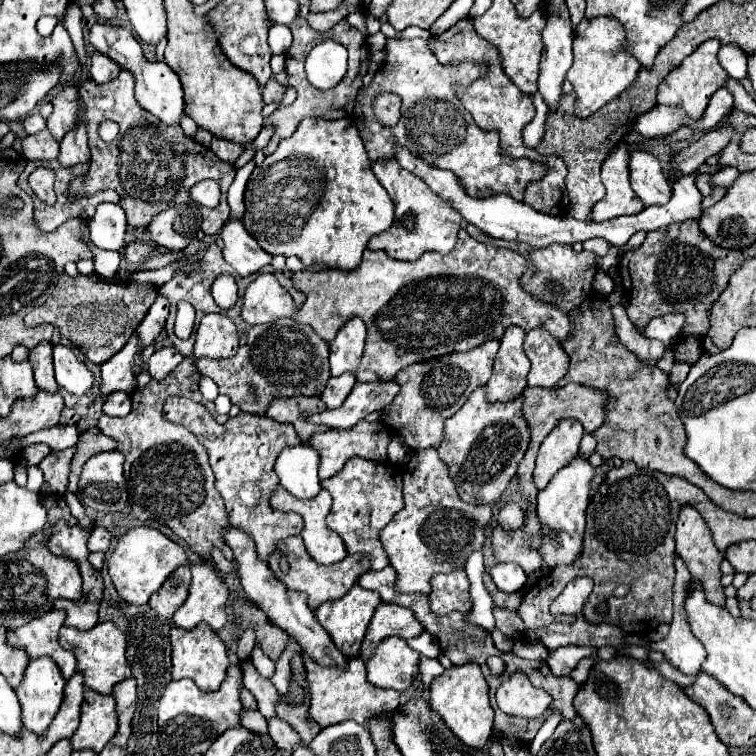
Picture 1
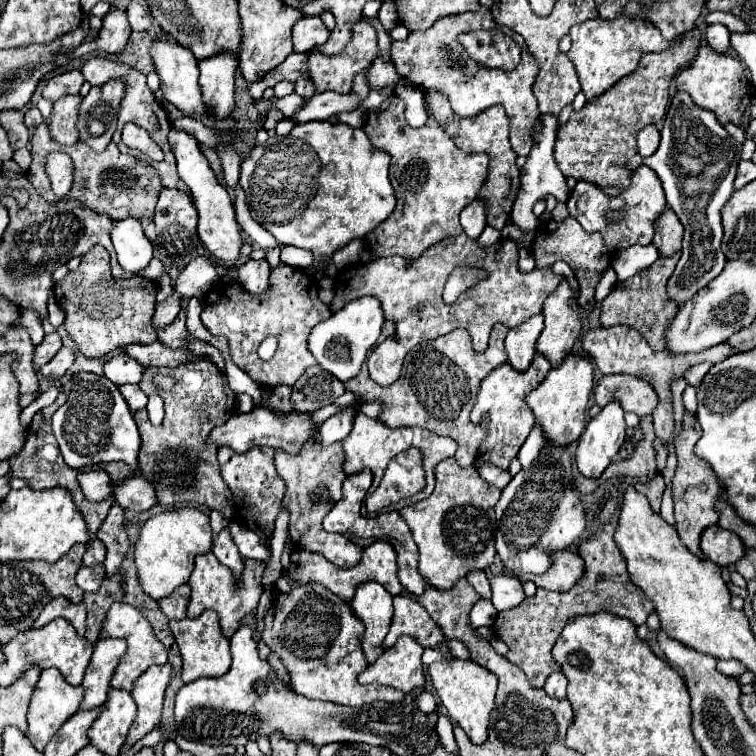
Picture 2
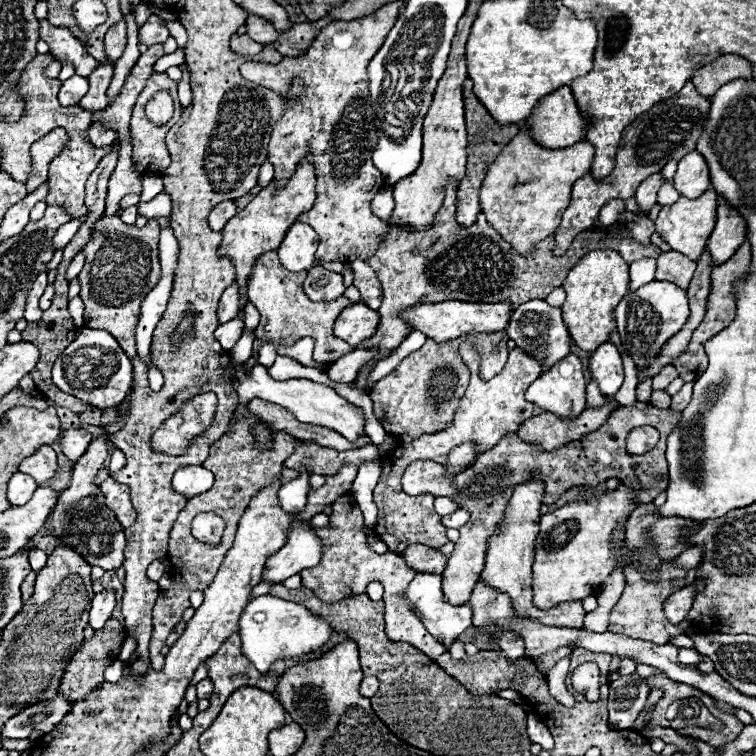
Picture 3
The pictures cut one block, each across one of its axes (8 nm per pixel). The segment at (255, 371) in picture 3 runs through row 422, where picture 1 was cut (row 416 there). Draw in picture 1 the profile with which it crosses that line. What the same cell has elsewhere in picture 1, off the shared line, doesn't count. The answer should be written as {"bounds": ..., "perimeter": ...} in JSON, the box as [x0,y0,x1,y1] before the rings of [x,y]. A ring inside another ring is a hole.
{"bounds":[310,380,400,428],"perimeter":[[[378,380],[370,384],[356,382],[350,396],[340,408],[314,414],[310,416],[310,420],[316,424],[328,424],[332,428],[352,428],[366,414],[386,408],[398,392],[400,392],[400,384],[394,384],[394,380],[388,382]]]}

